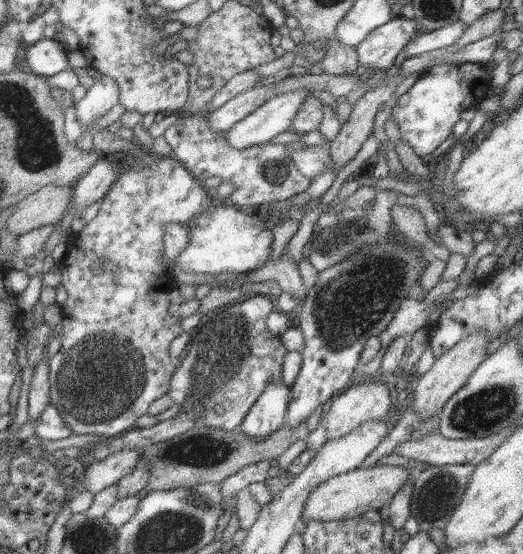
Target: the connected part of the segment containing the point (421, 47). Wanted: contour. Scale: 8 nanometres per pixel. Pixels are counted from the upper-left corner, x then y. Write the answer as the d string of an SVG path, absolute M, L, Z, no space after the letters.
M458 20L452 24L431 31L420 31L413 39L409 40L400 50L399 60L413 57L436 49L448 48L460 39L465 26Z

